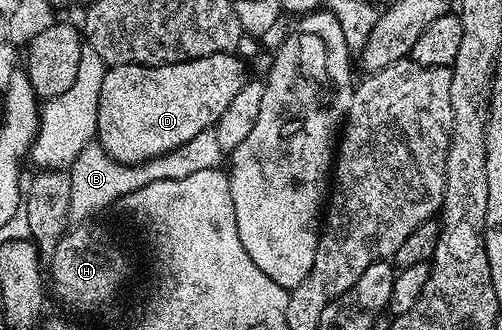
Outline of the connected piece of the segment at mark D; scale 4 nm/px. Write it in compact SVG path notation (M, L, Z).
M217 53L160 67L108 67L105 81L101 81L97 142L119 163L156 159L185 145L185 141L193 141L197 133L212 130L248 78L248 64L235 53Z

